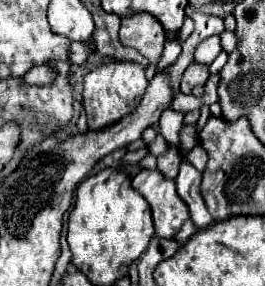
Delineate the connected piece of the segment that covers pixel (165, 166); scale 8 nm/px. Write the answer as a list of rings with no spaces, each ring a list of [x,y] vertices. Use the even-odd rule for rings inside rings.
[[[170,145],[168,153],[162,155],[162,157],[158,157],[158,171],[162,171],[166,177],[174,179],[174,177],[178,175],[178,163],[180,163],[180,161],[182,161],[180,151]]]

